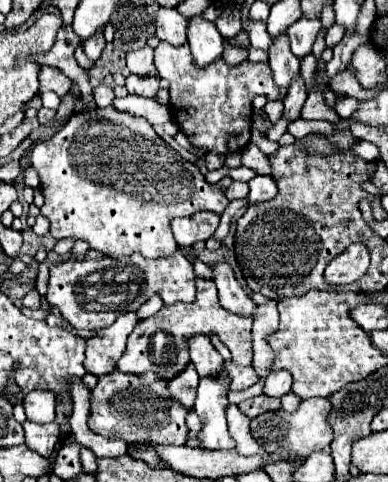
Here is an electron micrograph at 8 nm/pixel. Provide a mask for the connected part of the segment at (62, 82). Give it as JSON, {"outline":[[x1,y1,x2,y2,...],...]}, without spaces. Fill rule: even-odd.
{"outline":[[58,67,40,69,40,93,54,91,58,97,64,97,72,87,72,81]]}

